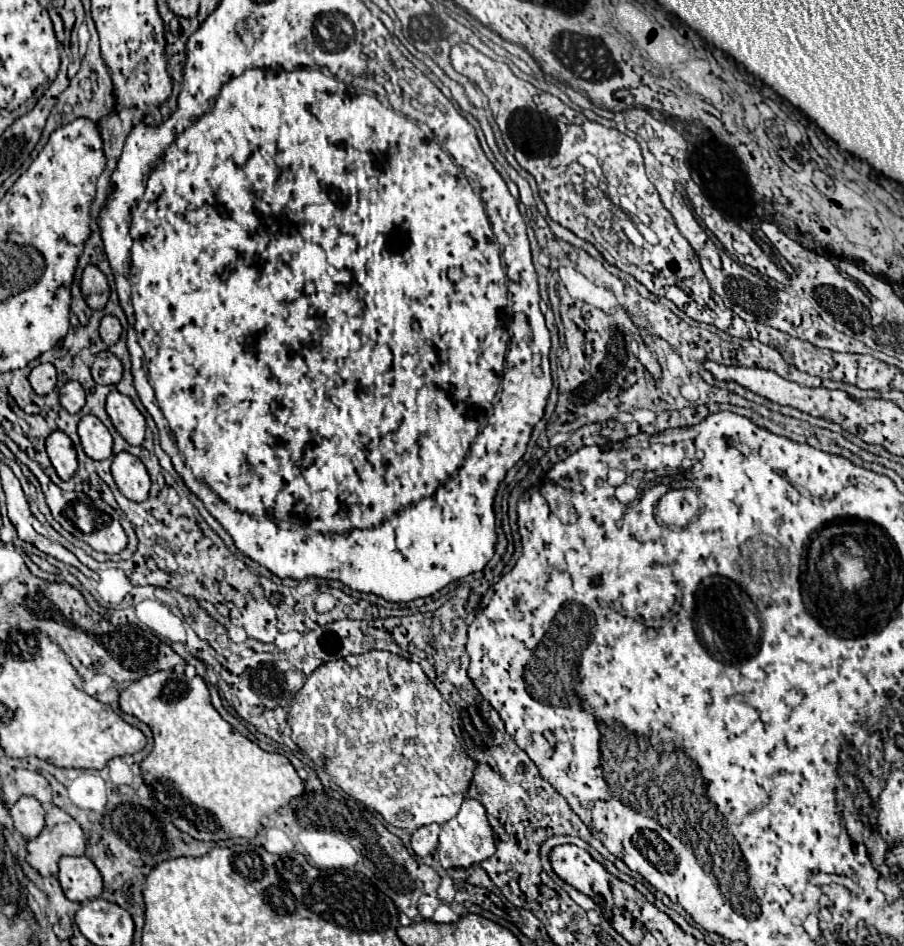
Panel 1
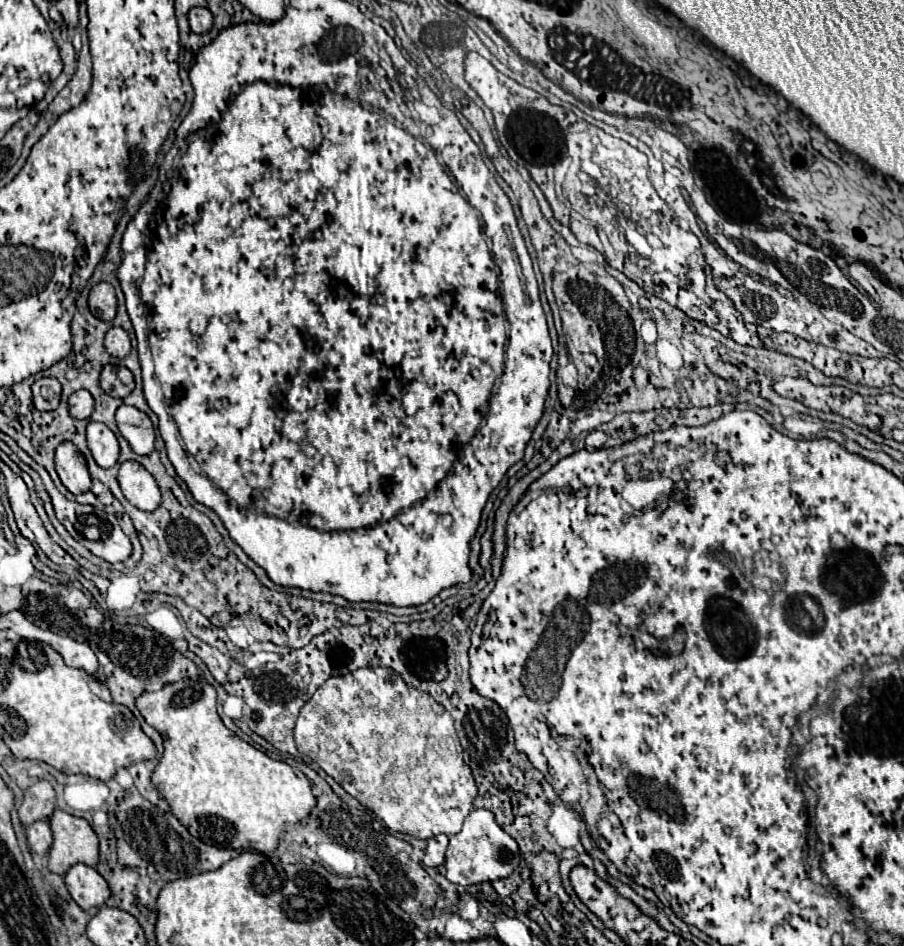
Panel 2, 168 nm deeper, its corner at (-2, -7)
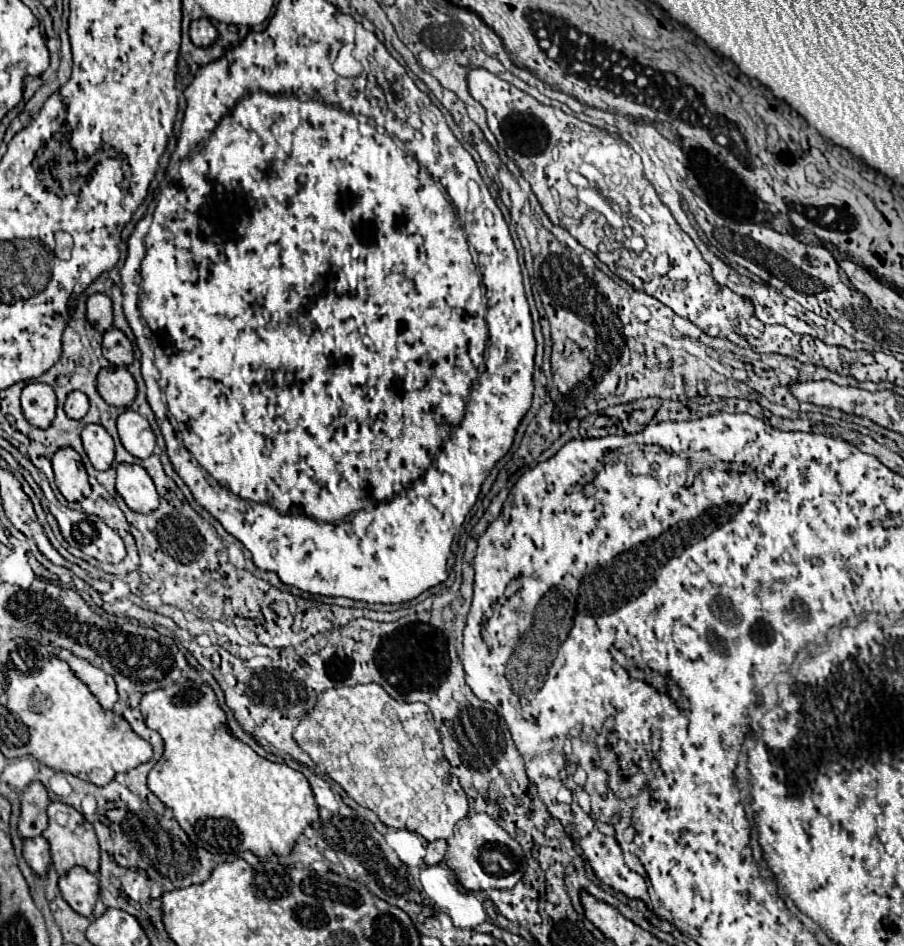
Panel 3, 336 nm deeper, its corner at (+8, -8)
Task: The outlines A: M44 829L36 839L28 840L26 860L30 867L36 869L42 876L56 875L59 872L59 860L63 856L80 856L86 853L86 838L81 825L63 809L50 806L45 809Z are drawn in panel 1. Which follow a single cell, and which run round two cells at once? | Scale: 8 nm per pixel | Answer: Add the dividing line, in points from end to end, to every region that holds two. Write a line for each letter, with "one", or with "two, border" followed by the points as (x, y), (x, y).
A: one

